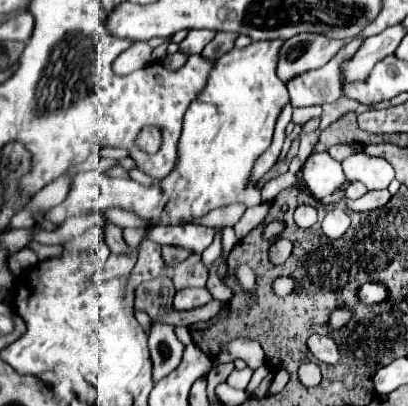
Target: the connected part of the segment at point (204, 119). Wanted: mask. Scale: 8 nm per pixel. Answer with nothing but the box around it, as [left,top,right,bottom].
[62,40,290,226]

